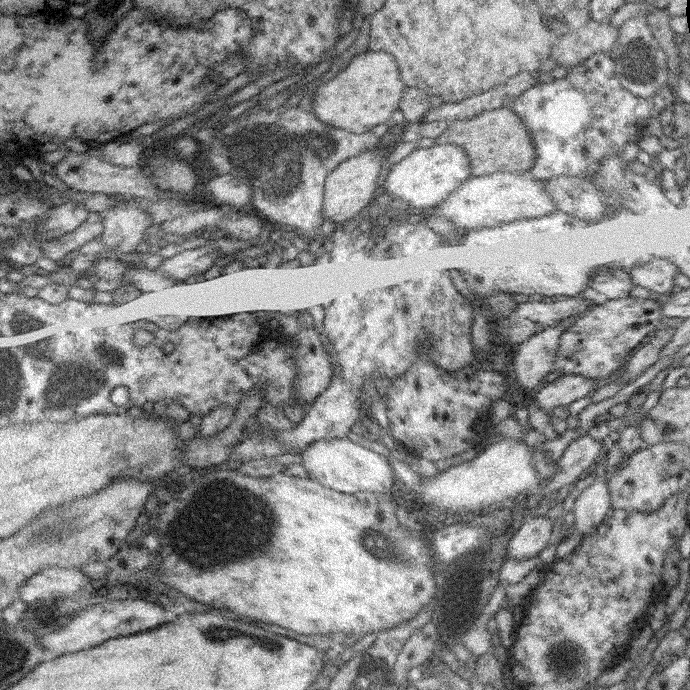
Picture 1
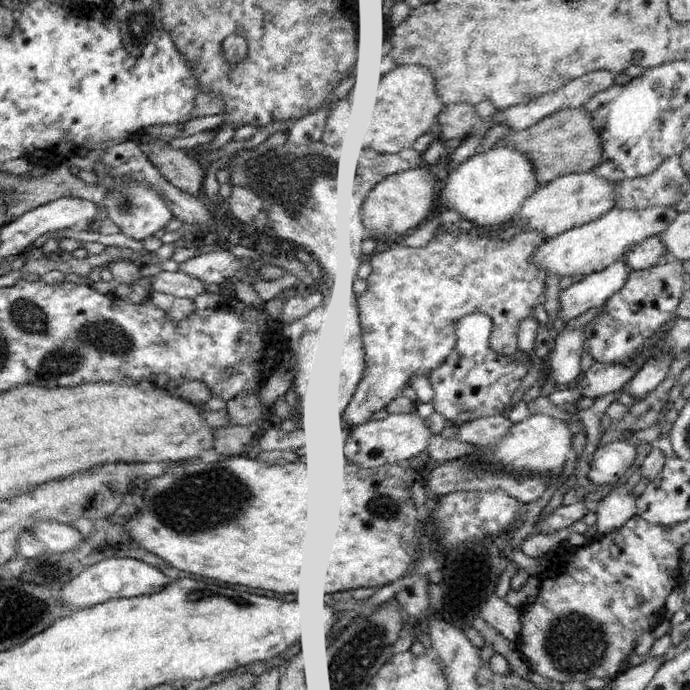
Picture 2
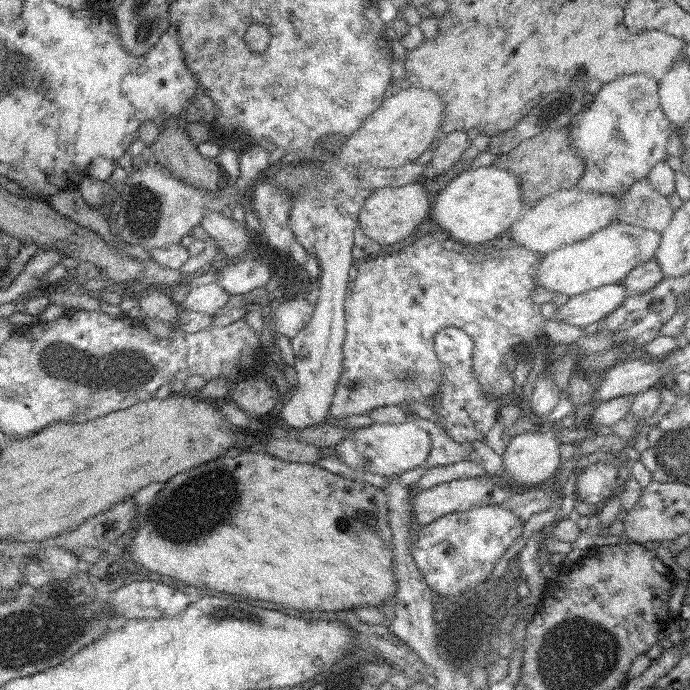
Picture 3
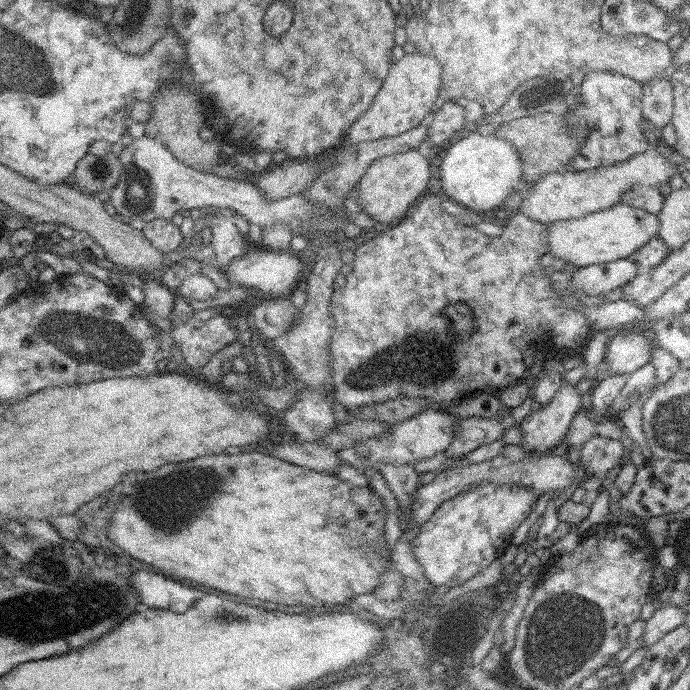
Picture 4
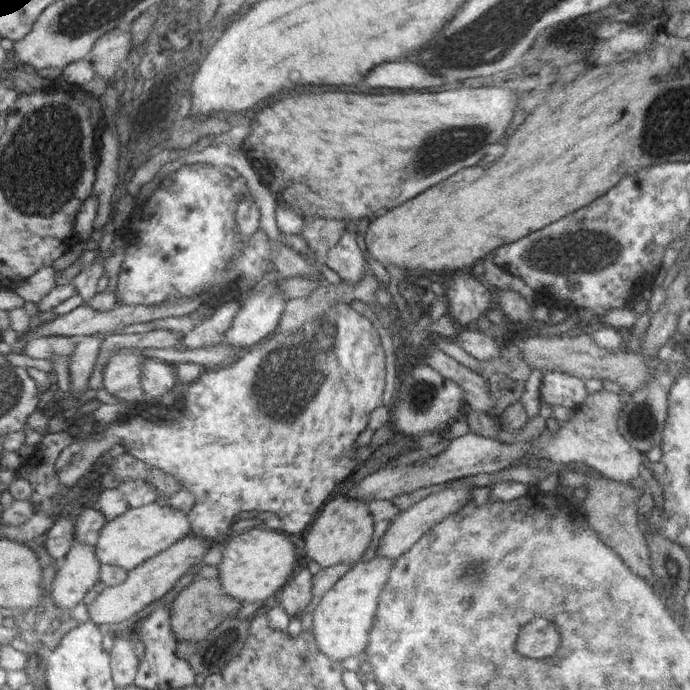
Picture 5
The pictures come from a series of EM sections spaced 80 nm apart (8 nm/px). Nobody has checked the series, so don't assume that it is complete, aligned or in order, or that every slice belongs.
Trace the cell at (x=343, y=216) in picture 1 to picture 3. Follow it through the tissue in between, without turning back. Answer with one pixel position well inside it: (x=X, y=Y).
(x=390, y=215)

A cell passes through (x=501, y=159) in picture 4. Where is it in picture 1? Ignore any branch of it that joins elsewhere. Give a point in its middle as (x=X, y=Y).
(x=424, y=177)

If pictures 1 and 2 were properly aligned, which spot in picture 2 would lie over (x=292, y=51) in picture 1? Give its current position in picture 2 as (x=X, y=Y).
(x=288, y=79)

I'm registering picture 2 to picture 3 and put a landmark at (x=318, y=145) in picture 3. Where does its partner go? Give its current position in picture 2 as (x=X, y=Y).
(x=300, y=134)

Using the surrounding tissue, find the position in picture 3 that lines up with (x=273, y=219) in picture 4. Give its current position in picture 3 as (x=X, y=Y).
(x=283, y=227)

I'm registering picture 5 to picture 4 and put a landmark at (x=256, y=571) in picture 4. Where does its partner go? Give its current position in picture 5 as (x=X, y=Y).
(x=328, y=114)

